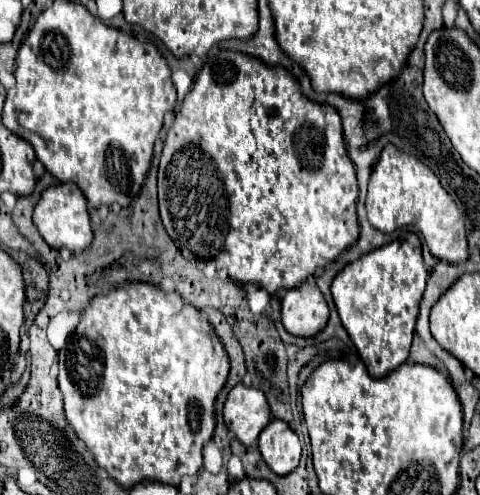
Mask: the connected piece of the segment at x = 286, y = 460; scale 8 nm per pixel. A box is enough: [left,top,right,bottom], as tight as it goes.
[259,420,301,476]

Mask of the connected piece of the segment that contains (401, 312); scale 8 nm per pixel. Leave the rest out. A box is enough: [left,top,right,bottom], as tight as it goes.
[331,234,427,378]

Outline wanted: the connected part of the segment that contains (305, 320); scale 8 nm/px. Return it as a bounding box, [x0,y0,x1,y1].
[281,276,329,338]

